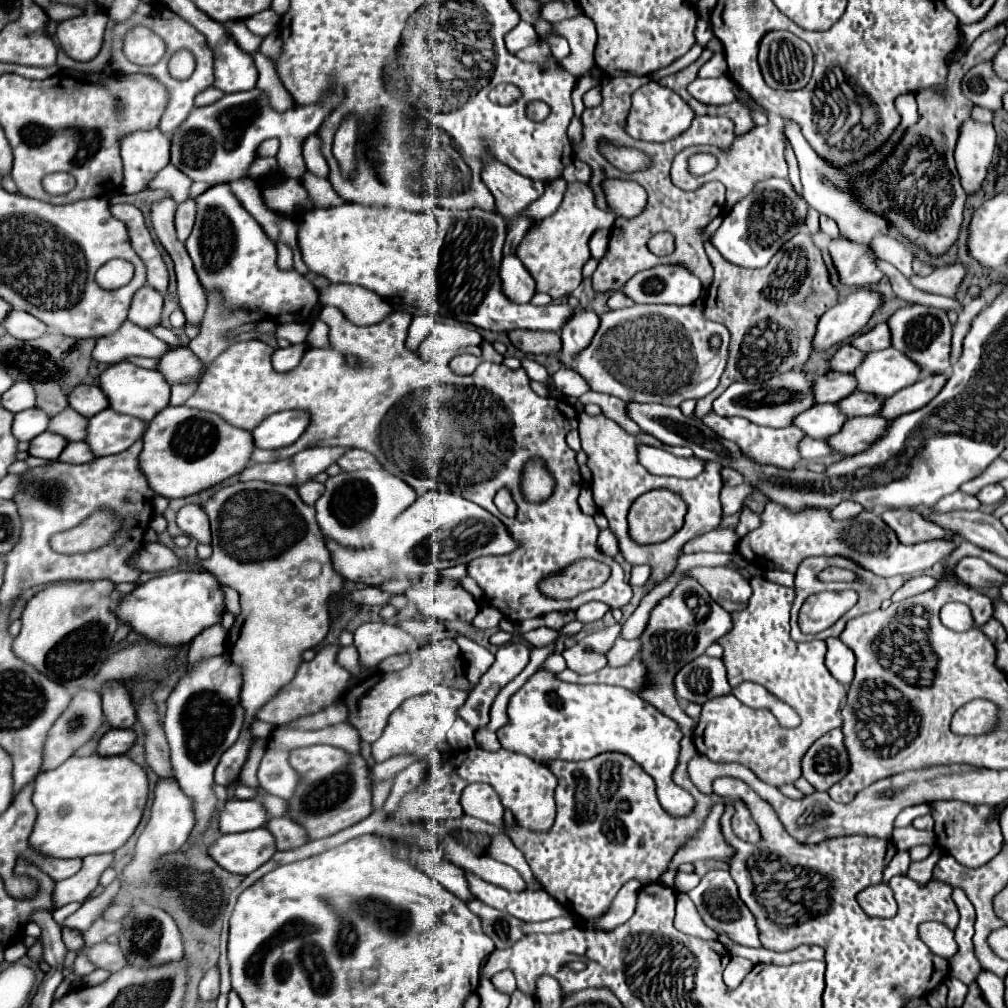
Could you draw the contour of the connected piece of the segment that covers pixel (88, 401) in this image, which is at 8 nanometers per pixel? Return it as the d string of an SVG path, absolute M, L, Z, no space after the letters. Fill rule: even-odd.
M81 384L69 394L69 406L79 414L91 418L93 414L99 414L101 410L105 410L109 402L107 402L107 396L103 396L103 390L99 386Z

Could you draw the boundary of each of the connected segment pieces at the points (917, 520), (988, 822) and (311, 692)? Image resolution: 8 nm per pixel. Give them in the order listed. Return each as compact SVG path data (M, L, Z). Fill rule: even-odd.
M903 508L903 510L885 510L883 520L897 532L899 542L903 544L917 544L917 542L929 542L929 540L951 540L947 530L939 528L937 524L925 520L915 510Z
M933 802L929 806L935 820L937 846L951 854L963 866L977 868L1001 850L1003 834L999 828L999 812L995 810L995 806L967 806L965 802Z
M325 646L317 652L317 656L311 662L303 662L299 666L295 678L285 688L281 688L279 694L257 712L257 718L263 722L269 722L273 726L283 726L287 722L293 722L301 716L315 714L315 712L327 708L329 704L333 704L351 680L351 674L347 670L343 670L335 660L337 650L339 650L337 646Z

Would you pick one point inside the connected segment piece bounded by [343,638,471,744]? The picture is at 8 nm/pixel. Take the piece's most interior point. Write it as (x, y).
(370, 703)

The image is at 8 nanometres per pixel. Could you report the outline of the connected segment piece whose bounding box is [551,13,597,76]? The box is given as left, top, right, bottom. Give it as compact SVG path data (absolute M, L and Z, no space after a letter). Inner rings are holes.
M584 13L552 25L551 34L563 36L569 42L571 56L565 60L565 68L583 76L594 62L594 52L597 43L597 31L594 22Z

